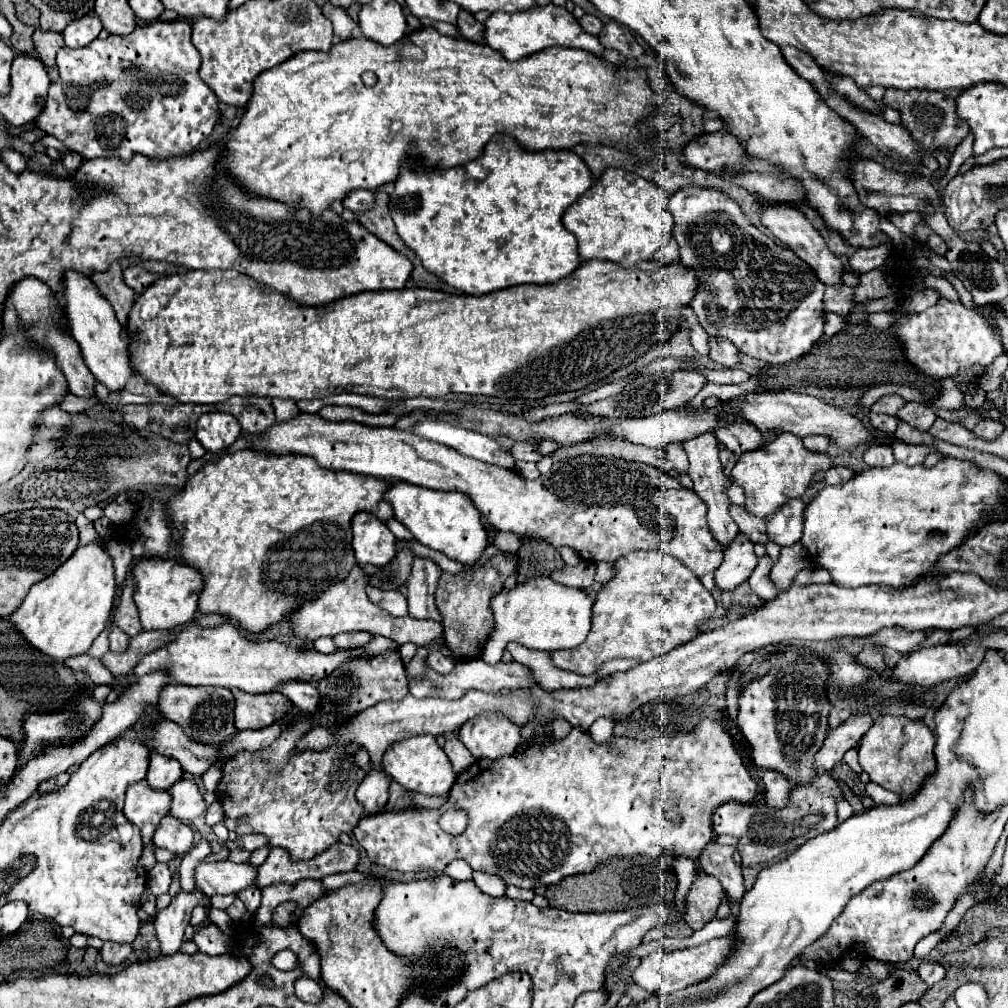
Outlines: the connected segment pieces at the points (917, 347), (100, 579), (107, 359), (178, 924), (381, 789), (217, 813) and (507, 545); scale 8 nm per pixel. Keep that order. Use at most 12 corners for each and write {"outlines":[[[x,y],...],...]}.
{"outlines":[[[940,298],[894,328],[932,378],[1004,352],[990,320]],[[80,546],[10,622],[54,660],[86,654],[112,616],[114,568]],[[66,272],[70,334],[94,378],[132,376],[122,326],[98,288]],[[180,892],[156,914],[160,952],[172,956],[184,942],[192,908],[208,904],[202,892]],[[368,770],[356,790],[366,814],[388,802],[388,776]],[[219,800],[205,812],[206,824],[211,827],[224,817]],[[498,532],[494,546],[516,554],[520,538],[510,532]]]}

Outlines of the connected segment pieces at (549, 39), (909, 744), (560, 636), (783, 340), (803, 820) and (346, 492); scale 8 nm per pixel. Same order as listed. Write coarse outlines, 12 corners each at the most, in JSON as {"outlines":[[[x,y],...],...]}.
{"outlines":[[[546,4],[526,12],[492,12],[486,44],[506,60],[550,46],[602,56],[564,8]],[[878,716],[860,740],[870,782],[912,796],[936,770],[922,720]],[[546,576],[494,594],[482,660],[580,646],[594,600]],[[718,188],[670,196],[690,308],[768,364],[808,354],[826,286]],[[820,774],[784,808],[728,802],[714,832],[738,838],[742,866],[776,862],[830,832],[838,782]],[[246,448],[168,502],[200,612],[246,632],[356,564],[390,482]]]}

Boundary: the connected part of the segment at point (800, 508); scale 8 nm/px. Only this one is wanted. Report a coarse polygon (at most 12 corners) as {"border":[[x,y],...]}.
{"border":[[802,500],[768,520],[768,536],[778,546],[800,542],[804,530]]}

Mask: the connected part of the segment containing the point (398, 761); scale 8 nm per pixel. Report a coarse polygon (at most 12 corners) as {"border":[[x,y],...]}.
{"border":[[434,736],[394,742],[382,768],[404,790],[442,796],[456,782]]}

